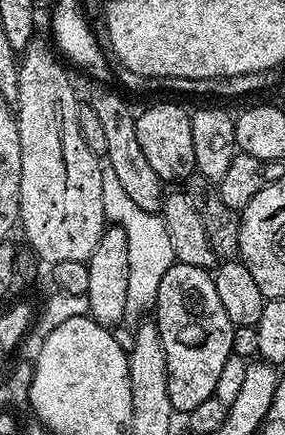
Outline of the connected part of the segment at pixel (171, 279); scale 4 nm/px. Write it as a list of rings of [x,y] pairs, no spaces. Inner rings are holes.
[[[174,262],[167,273],[163,273],[163,281],[159,281],[159,289],[155,300],[155,322],[159,329],[159,337],[163,341],[163,353],[167,357],[167,394],[171,397],[174,412],[188,413],[204,408],[208,399],[215,396],[215,385],[219,385],[219,376],[227,357],[233,354],[233,322],[223,310],[219,301],[219,293],[215,293],[215,281],[206,268],[195,265],[183,265]]]

